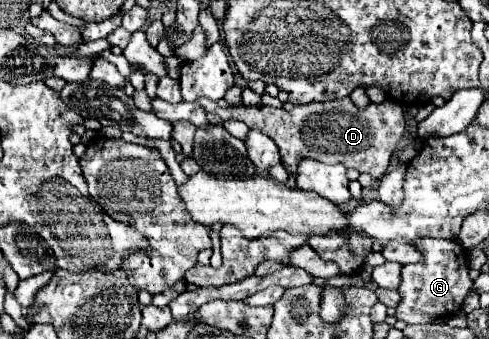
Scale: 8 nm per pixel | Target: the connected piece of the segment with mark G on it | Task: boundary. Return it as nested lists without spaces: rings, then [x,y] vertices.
[[[421,239],[419,251],[423,253],[425,261],[415,265],[403,265],[401,271],[401,303],[397,305],[395,317],[405,323],[431,323],[439,317],[451,317],[455,311],[461,309],[463,299],[471,293],[473,281],[469,277],[469,263],[467,251],[459,241],[443,241],[443,239]]]

